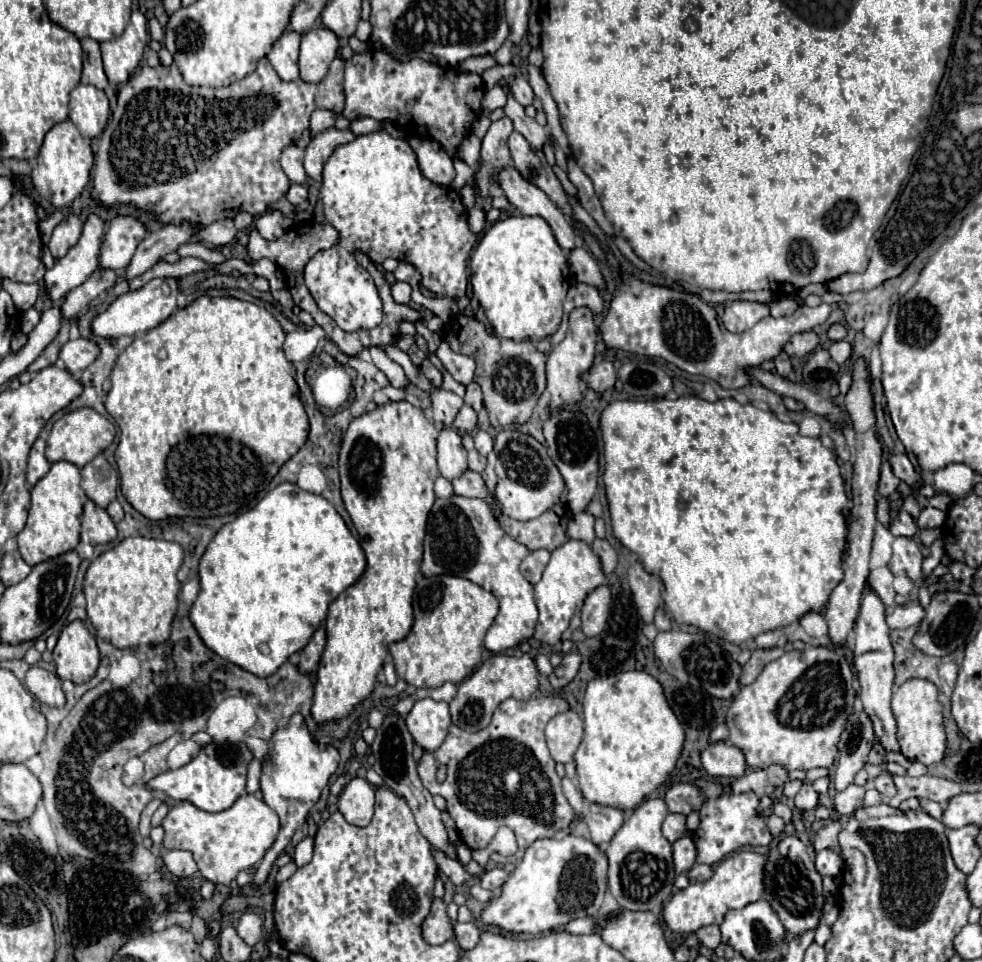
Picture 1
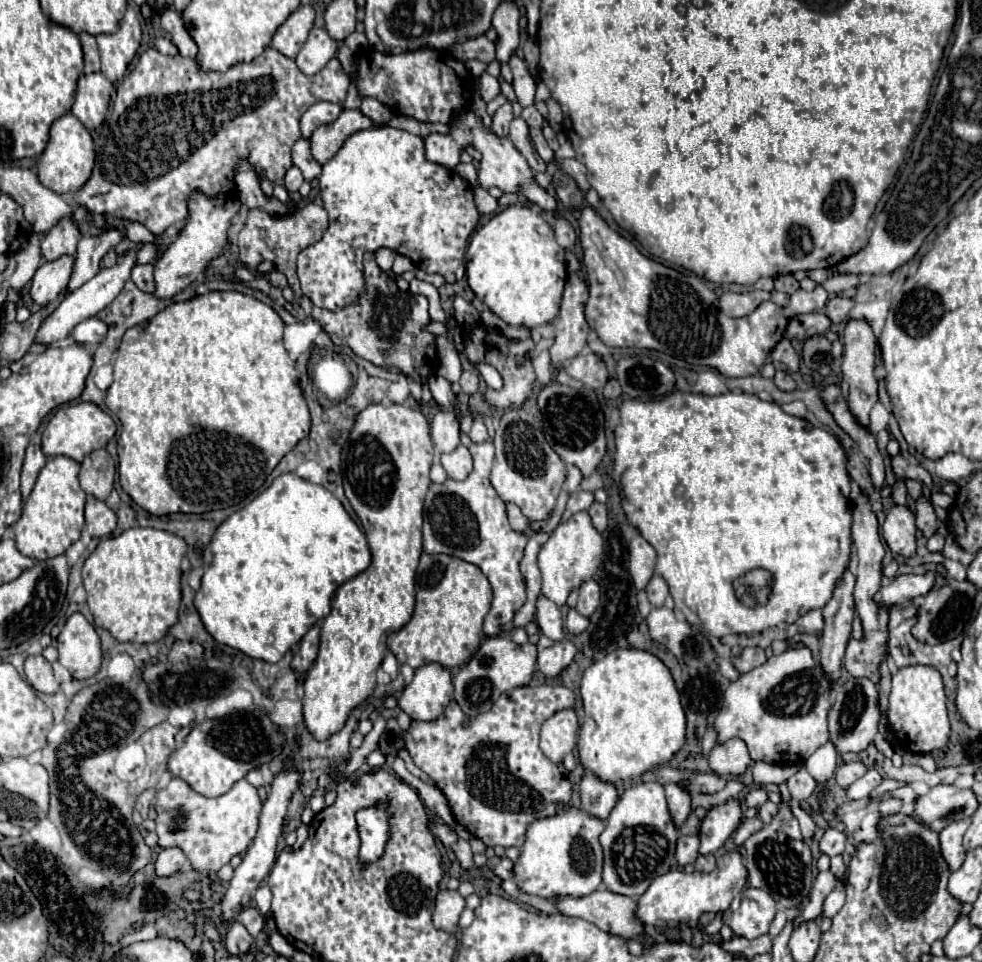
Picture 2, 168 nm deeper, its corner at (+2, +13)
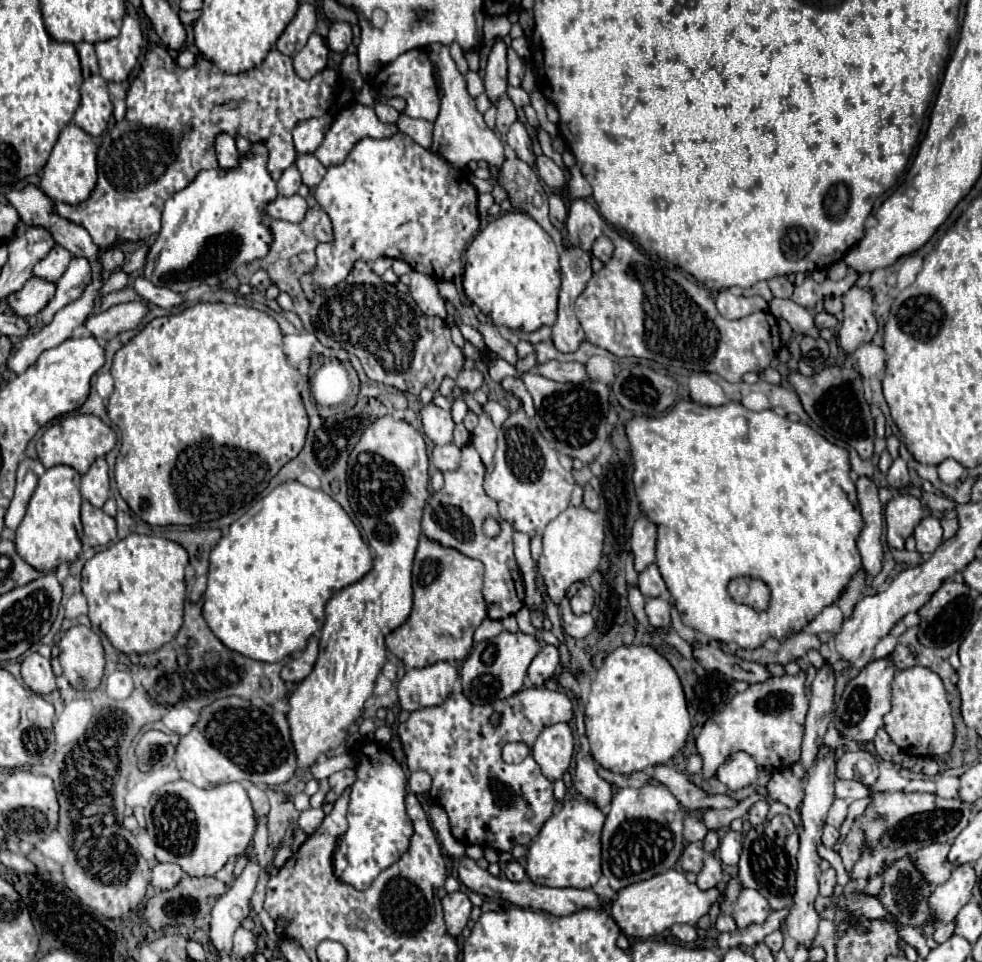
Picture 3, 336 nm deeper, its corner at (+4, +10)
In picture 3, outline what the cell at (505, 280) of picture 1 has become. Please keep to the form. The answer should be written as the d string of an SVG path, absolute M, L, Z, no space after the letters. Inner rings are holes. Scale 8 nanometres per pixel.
M506 212L494 218L484 230L480 230L464 255L464 294L474 302L484 314L492 318L496 326L508 326L512 330L534 332L542 326L552 326L556 322L558 304L558 250L544 228L524 212Z

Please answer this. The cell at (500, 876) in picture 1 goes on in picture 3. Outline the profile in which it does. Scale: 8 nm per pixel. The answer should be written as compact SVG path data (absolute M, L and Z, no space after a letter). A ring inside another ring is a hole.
M512 860L508 866L506 866L506 870L504 870L504 876L508 878L508 880L514 880L514 882L520 882L520 880L524 880L526 878L526 872L524 872L524 868L516 862L516 860Z

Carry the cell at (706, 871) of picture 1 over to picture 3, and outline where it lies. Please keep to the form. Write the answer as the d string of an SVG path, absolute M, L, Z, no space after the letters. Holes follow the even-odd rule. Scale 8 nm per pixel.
M708 854L706 860L704 860L704 868L702 872L698 874L698 886L700 890L710 890L710 888L716 888L722 880L722 868L720 868L720 860L716 854Z

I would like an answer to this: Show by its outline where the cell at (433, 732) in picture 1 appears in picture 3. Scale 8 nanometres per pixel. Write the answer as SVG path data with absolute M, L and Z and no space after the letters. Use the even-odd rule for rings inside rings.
M436 662L424 668L410 668L398 684L398 696L404 710L414 712L426 706L442 704L458 678L458 670L450 662Z

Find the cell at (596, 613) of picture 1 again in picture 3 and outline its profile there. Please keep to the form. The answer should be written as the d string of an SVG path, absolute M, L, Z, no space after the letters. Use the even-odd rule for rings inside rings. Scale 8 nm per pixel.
M584 584L572 598L570 598L570 608L576 616L590 612L594 606L594 590L590 584Z

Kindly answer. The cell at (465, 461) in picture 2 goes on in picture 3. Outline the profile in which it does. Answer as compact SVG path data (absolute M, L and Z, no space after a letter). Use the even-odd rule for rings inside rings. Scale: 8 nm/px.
M454 444L448 446L434 446L432 450L432 464L438 470L456 470L460 464L460 448Z

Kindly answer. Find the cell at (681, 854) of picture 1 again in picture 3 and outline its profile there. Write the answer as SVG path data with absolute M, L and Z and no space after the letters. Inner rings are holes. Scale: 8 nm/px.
M692 842L692 844L684 850L684 854L682 854L682 858L680 858L684 872L694 872L694 874L698 874L698 872L700 872L700 866L704 864L704 858L706 858L704 844L702 844L702 842Z

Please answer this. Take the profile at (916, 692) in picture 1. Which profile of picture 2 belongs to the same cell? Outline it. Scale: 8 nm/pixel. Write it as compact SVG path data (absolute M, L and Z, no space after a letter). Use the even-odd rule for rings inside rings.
M926 665L902 667L898 669L896 675L892 675L888 725L890 733L898 739L898 743L912 753L932 753L948 743L950 723L946 713L946 695L942 677L934 667Z

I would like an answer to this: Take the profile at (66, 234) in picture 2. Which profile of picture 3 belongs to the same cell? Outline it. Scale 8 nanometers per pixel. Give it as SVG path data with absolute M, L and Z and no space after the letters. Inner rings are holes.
M54 246L48 252L48 256L34 266L32 274L38 278L44 278L46 282L56 282L64 274L64 270L68 268L70 260L72 260L72 254L66 248Z

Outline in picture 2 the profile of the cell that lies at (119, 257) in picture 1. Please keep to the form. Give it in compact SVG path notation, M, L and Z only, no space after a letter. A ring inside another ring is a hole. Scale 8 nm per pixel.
M112 227L112 229L102 231L100 235L82 237L78 243L74 273L72 273L72 279L68 283L68 291L74 291L80 285L84 285L88 279L92 279L100 269L102 257L110 249L114 249L122 239L124 239L122 227Z

